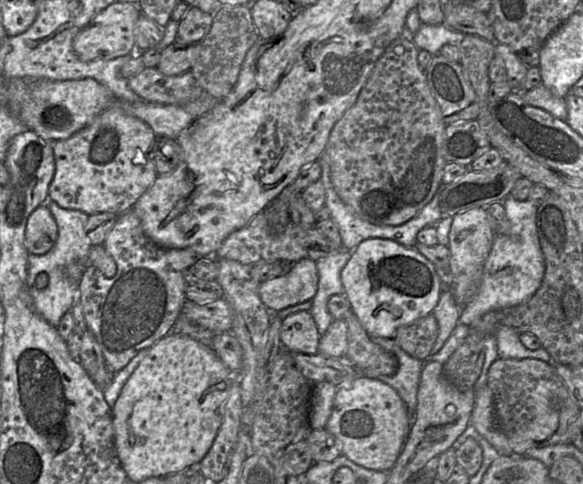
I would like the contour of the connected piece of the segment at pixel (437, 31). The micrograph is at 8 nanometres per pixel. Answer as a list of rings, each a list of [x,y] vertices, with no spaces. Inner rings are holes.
[[[444,23],[438,25],[421,24],[419,30],[411,34],[405,27],[401,36],[411,38],[418,49],[424,49],[436,55],[441,47],[451,43],[459,46],[465,34],[447,27]]]

